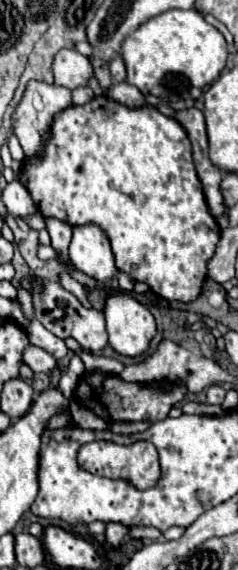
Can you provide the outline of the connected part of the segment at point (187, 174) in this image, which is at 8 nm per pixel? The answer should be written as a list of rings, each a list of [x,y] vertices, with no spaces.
[[[104,94],[94,96],[90,102],[86,102],[82,106],[72,104],[72,106],[64,108],[62,112],[58,112],[54,116],[54,122],[50,126],[50,136],[48,136],[42,152],[38,156],[26,158],[22,162],[20,184],[30,192],[36,208],[40,210],[40,214],[44,218],[52,216],[56,220],[68,222],[70,226],[82,226],[82,224],[100,226],[106,232],[106,236],[108,236],[108,240],[112,244],[112,252],[116,256],[116,268],[126,272],[134,282],[136,280],[146,282],[154,290],[154,294],[158,294],[158,296],[162,296],[166,300],[192,302],[200,294],[202,282],[206,278],[206,264],[214,256],[214,248],[216,248],[216,244],[220,240],[220,226],[212,218],[212,214],[208,212],[208,206],[206,206],[206,200],[204,200],[204,194],[202,194],[202,188],[200,188],[200,180],[196,176],[196,168],[194,168],[194,162],[192,162],[192,146],[190,146],[188,134],[184,132],[184,128],[174,118],[164,116],[160,110],[156,110],[150,104],[140,106],[140,108],[130,108],[130,106],[120,104],[120,102],[114,102],[112,98],[108,98]]]

